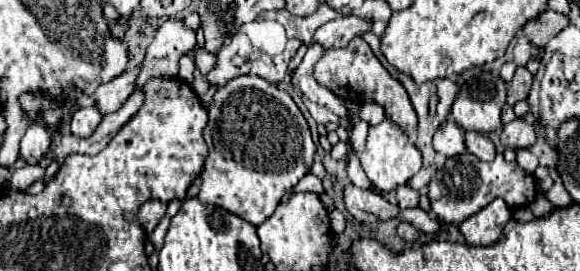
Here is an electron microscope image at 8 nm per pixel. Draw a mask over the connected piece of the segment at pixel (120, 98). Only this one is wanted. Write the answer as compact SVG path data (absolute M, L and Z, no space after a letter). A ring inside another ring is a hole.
M133 67L133 69L127 69L123 75L115 77L113 81L99 85L97 91L93 93L95 107L103 115L117 111L127 101L127 97L135 91L135 77L137 77L137 73L139 73L139 67Z

